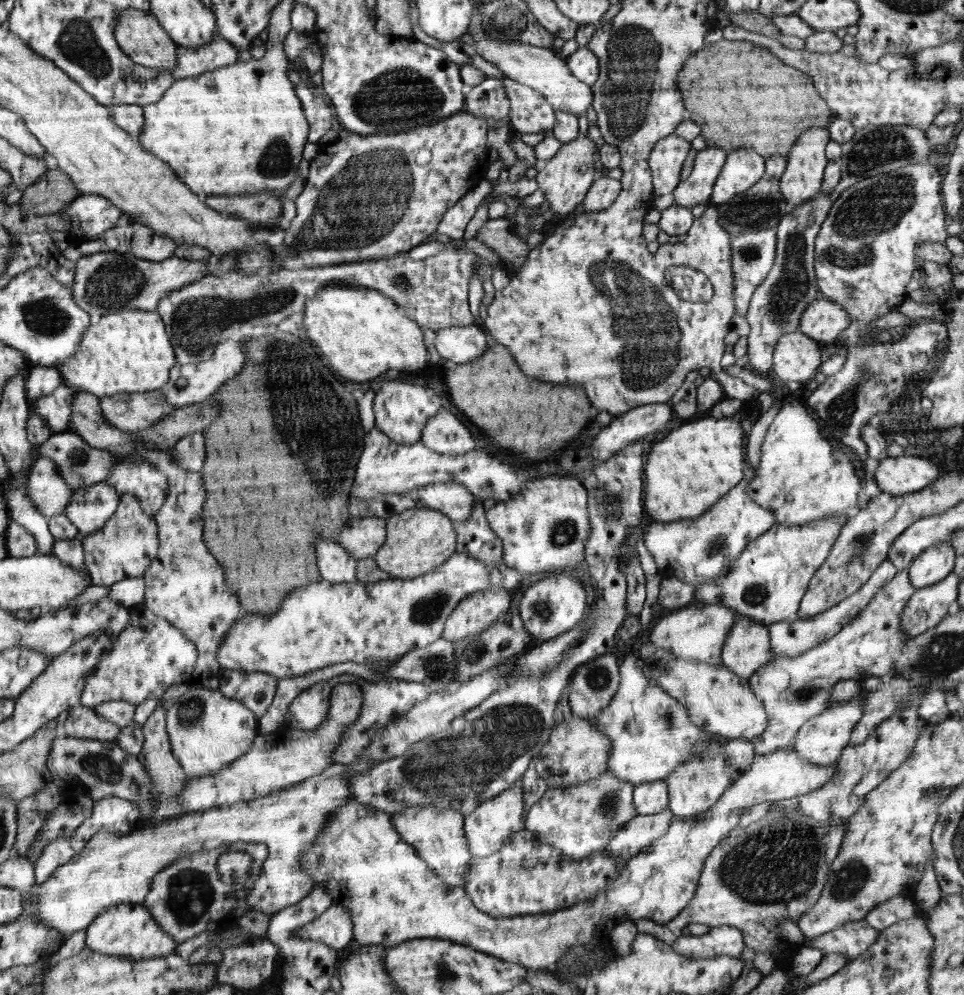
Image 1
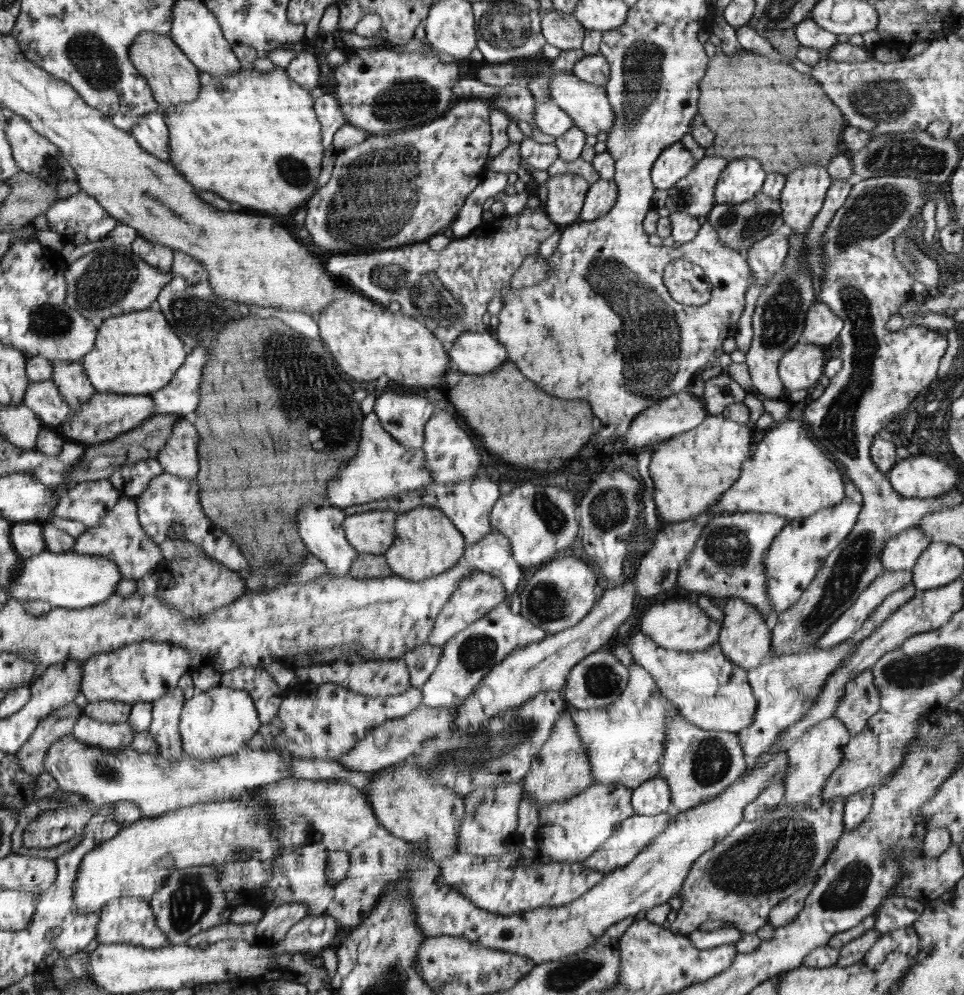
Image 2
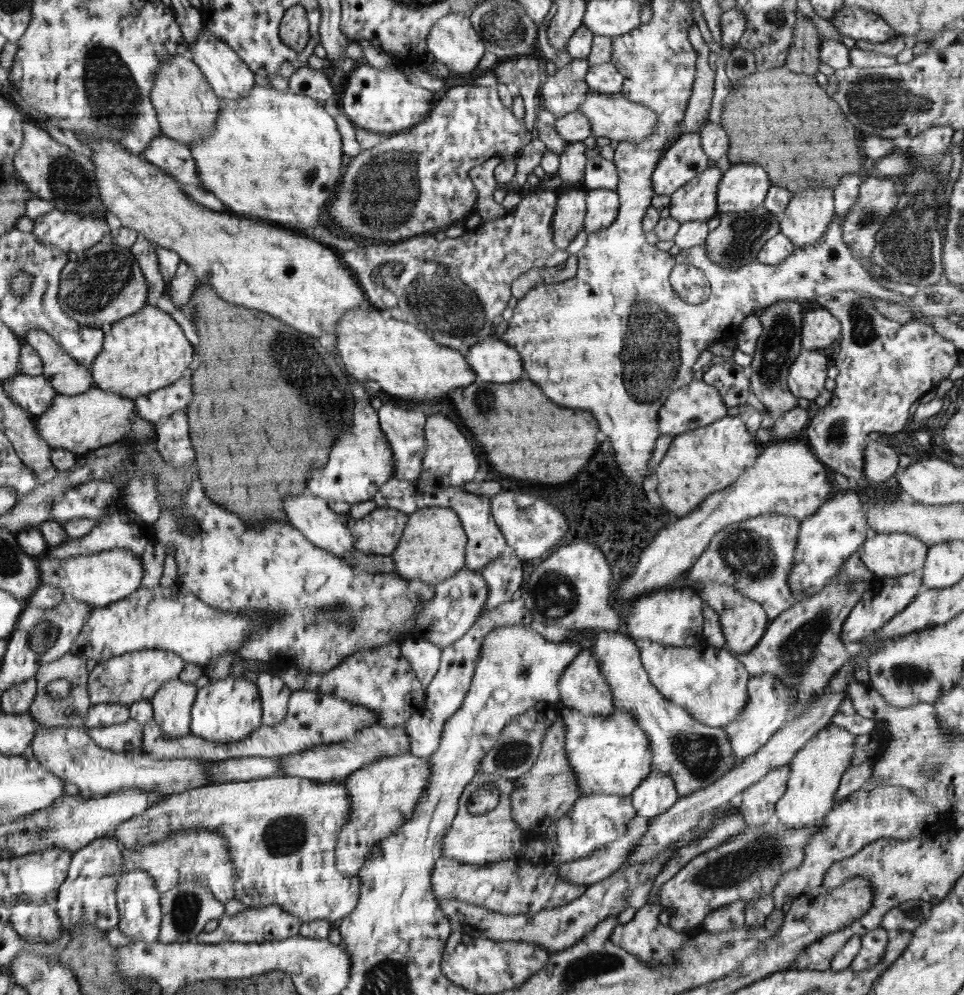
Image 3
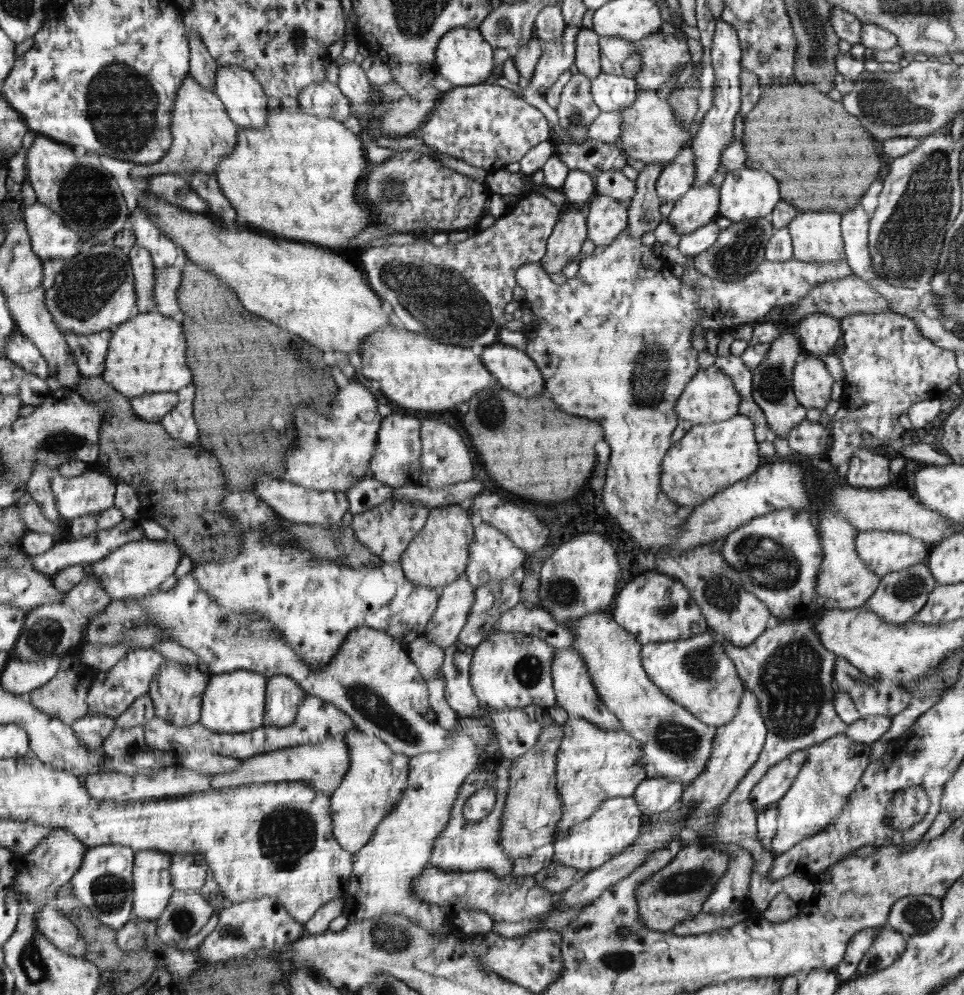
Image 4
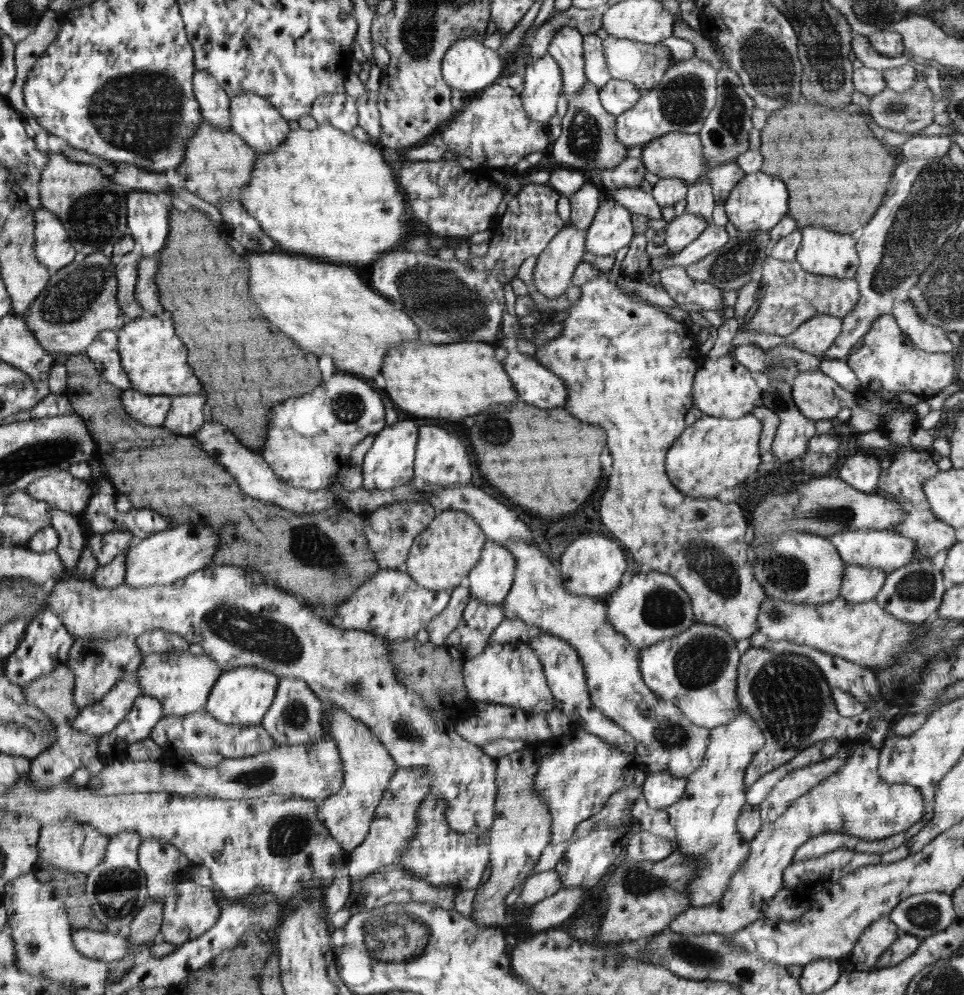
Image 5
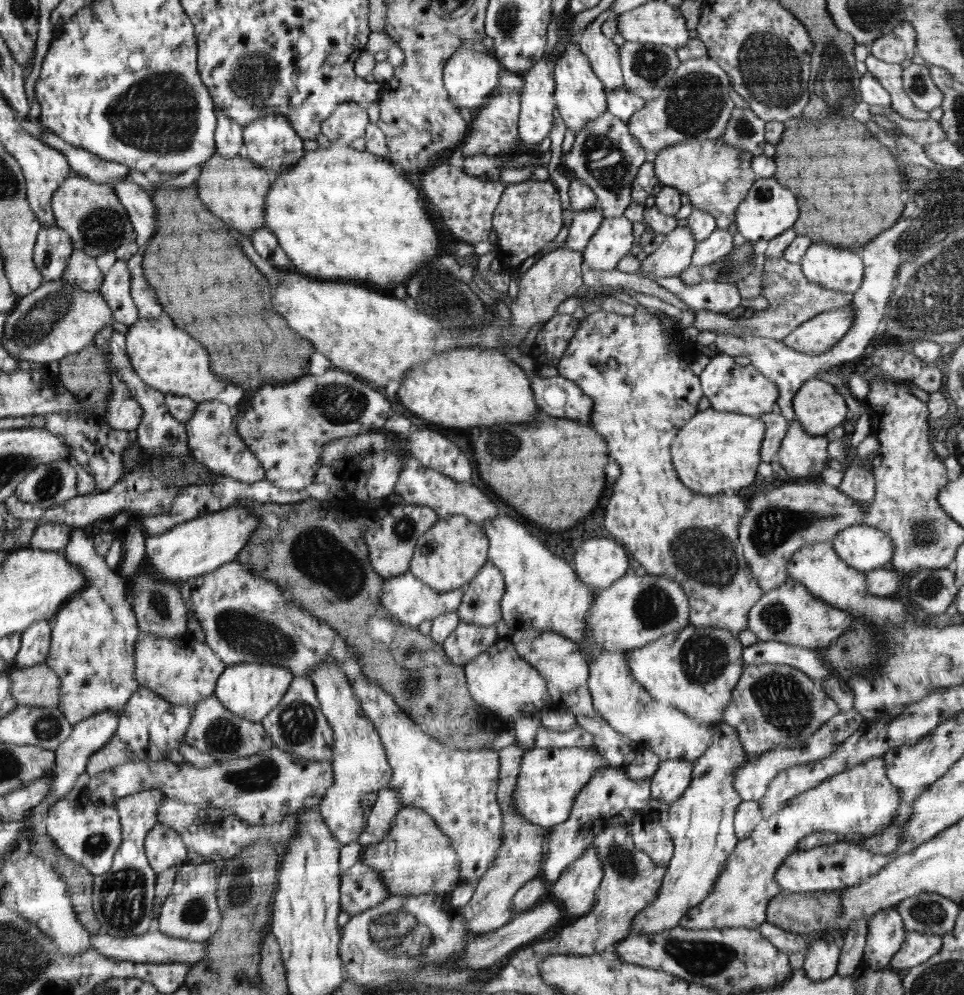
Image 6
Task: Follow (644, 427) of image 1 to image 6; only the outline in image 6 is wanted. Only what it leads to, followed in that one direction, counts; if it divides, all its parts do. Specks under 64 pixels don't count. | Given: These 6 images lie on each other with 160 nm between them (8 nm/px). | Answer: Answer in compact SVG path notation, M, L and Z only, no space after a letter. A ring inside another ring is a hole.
M710 354L711 359L706 368L699 374L701 389L711 404L719 412L739 413L740 415L761 417L764 413L777 411L778 387L754 365L742 367L736 364L733 357Z

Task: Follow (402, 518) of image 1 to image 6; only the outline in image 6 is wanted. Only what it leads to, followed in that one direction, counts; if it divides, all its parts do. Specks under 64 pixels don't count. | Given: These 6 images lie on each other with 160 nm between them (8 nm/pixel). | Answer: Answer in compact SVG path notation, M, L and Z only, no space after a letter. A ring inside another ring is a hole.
M464 515L441 518L421 536L411 561L410 572L426 586L438 592L450 592L466 586L488 562L490 540L478 523Z

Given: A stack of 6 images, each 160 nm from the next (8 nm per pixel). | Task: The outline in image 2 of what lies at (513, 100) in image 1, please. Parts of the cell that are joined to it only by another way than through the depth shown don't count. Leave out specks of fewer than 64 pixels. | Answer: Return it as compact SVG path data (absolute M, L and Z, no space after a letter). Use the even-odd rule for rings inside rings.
M536 101L534 112L533 122L542 139L553 140L575 125L554 101Z

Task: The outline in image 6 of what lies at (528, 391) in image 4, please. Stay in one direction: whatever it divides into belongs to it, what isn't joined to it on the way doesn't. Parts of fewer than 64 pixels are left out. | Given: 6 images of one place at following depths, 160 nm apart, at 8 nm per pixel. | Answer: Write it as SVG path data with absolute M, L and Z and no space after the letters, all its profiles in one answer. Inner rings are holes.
M533 371L529 372L529 379L535 403L541 411L591 426L593 400L580 386L560 375L545 378Z

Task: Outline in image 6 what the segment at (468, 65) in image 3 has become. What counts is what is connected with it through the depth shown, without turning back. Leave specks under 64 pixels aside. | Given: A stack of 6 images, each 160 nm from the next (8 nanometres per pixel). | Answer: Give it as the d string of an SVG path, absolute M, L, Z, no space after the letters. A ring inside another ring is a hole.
M457 49L446 61L443 69L443 83L451 103L458 109L469 108L472 112L483 107L492 92L498 88L501 64L491 52Z

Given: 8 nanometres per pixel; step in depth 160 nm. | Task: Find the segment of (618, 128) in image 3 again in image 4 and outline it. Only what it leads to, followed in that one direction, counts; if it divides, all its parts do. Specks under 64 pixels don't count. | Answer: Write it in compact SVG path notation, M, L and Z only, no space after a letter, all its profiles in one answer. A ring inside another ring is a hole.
M638 90L634 102L621 110L621 140L623 152L645 164L658 163L660 166L671 163L692 137L689 129L677 125L673 106L663 97L662 92Z

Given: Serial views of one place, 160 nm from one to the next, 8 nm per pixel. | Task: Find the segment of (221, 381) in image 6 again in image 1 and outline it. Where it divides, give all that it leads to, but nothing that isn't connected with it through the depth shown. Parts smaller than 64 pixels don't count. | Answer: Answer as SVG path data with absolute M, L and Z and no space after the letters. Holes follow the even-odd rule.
M128 309L116 314L102 315L99 322L90 325L80 348L68 360L58 366L62 375L62 385L73 386L84 392L90 392L102 399L104 396L123 393L143 393L160 390L170 378L171 368L178 363L174 345L168 335L163 317L158 311Z

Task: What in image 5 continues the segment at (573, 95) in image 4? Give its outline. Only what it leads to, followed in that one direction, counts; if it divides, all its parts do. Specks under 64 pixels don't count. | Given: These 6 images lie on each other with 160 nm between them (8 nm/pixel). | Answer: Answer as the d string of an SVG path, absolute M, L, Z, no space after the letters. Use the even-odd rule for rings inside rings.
M591 83L582 85L577 95L572 97L567 105L566 114L561 118L561 134L548 152L558 163L580 170L588 177L588 181L599 181L597 176L599 168L610 170L627 157L627 147L615 137L616 117L606 112L599 99L598 87Z

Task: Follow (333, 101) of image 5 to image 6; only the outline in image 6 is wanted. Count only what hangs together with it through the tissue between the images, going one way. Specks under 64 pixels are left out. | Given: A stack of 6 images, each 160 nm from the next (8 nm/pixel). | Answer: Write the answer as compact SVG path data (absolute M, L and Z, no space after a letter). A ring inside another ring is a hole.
M355 102L340 103L322 126L322 134L331 142L349 145L356 138L365 136L369 125L366 109Z

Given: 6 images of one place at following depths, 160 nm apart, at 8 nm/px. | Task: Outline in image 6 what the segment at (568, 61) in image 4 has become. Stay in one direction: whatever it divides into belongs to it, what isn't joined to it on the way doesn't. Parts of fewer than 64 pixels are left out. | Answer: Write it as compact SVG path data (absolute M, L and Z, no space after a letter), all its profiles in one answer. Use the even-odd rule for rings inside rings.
M538 61L523 73L523 90L518 132L525 149L540 144L548 136L554 120L555 82L549 64Z

